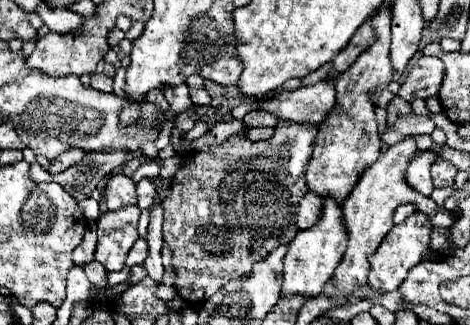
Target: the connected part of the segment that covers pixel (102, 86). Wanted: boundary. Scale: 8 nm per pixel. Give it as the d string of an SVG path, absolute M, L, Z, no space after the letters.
M92 74L90 86L100 92L112 92L112 78L108 78L106 74Z

